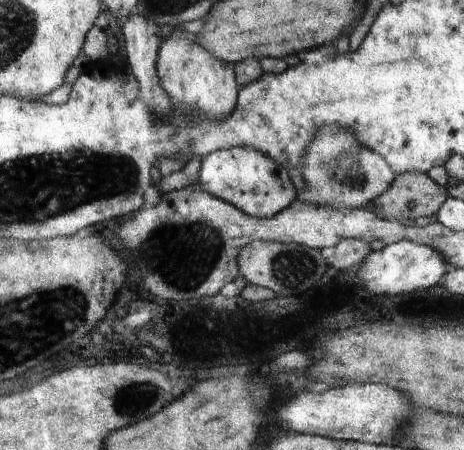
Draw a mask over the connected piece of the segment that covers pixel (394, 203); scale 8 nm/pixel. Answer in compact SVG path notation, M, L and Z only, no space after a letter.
M427 173L400 174L386 193L370 203L372 211L389 221L434 216L448 196L448 185L440 185Z

